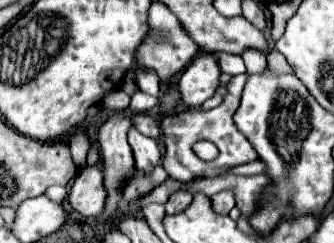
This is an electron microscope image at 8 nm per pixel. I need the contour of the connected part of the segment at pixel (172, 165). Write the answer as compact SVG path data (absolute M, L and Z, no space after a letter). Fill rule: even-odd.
M239 74L233 76L229 80L227 94L223 96L223 102L213 108L213 110L199 110L199 108L191 108L191 110L183 110L183 112L175 112L175 114L161 114L161 132L165 138L165 156L163 156L163 168L169 172L171 178L179 180L179 182L193 182L199 178L215 178L219 174L227 174L227 170L231 170L231 166L241 166L247 162L257 160L259 156L255 154L255 148L251 146L251 142L237 130L235 122L233 122L233 112L239 108L239 100L241 100L241 90L245 86L247 76ZM199 140L209 140L219 148L219 156L215 160L201 160L195 152L193 152L193 144Z

